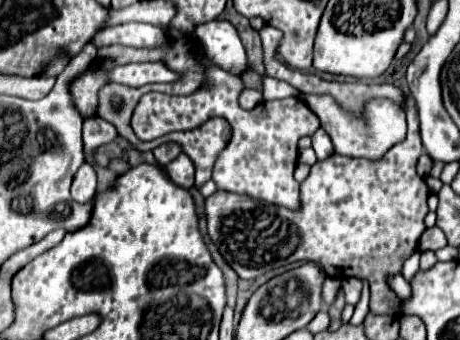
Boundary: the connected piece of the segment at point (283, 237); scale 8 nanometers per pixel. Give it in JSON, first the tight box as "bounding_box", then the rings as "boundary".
{"bounding_box":[205,27,429,315],"boundary":[[[263,27],[259,33],[263,33],[263,49],[265,49],[265,69],[269,77],[275,77],[279,81],[287,81],[291,87],[299,89],[299,93],[327,93],[333,95],[345,109],[359,111],[361,105],[371,99],[371,97],[389,97],[397,101],[401,107],[405,105],[407,113],[407,137],[399,145],[391,147],[385,157],[377,161],[369,159],[353,159],[353,157],[343,157],[343,155],[331,155],[325,161],[317,161],[311,167],[309,177],[301,183],[301,193],[299,193],[299,209],[287,209],[287,207],[277,207],[265,201],[255,201],[247,195],[239,193],[227,193],[217,189],[211,197],[205,199],[205,219],[207,219],[207,233],[209,239],[215,243],[223,259],[231,265],[231,269],[241,277],[241,279],[255,279],[267,271],[291,265],[295,261],[313,261],[321,265],[321,269],[329,277],[357,277],[369,283],[371,287],[371,313],[389,313],[397,315],[399,299],[397,295],[389,289],[385,277],[399,273],[403,267],[403,261],[417,249],[419,237],[425,231],[425,215],[429,213],[427,209],[427,195],[429,189],[423,181],[423,177],[417,175],[415,165],[417,159],[423,153],[421,137],[419,137],[419,117],[417,109],[409,97],[409,91],[403,87],[403,91],[395,85],[369,85],[369,83],[341,83],[341,81],[325,81],[313,73],[303,73],[303,71],[293,71],[285,63],[277,61],[273,55],[277,51],[277,43],[281,39],[281,33],[271,27]]]}

